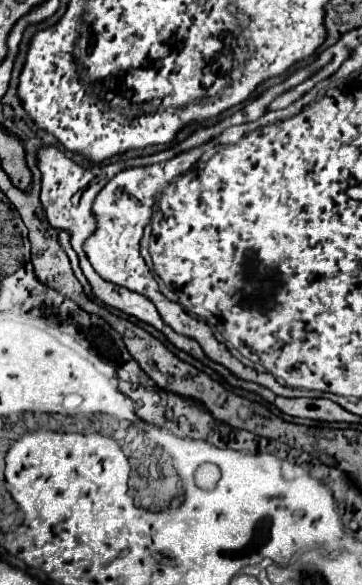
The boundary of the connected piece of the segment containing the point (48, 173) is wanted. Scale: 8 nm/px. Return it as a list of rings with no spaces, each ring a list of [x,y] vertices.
[[[240,113],[216,123],[214,127],[208,127],[208,129],[198,129],[194,135],[190,135],[184,143],[178,143],[176,147],[168,149],[168,151],[160,151],[156,155],[150,155],[150,157],[142,157],[142,159],[128,159],[128,161],[120,161],[120,163],[114,163],[114,165],[108,165],[108,167],[96,167],[96,169],[84,169],[76,163],[72,163],[62,151],[58,151],[56,147],[44,147],[38,151],[38,167],[40,167],[40,173],[42,173],[42,193],[40,193],[40,201],[44,205],[44,211],[46,211],[46,217],[50,221],[52,227],[56,229],[68,229],[72,233],[72,247],[76,253],[84,253],[84,241],[94,233],[94,227],[96,227],[96,219],[94,219],[94,213],[92,213],[92,203],[98,195],[98,191],[102,189],[102,185],[106,185],[116,173],[120,173],[122,169],[128,169],[128,167],[136,167],[136,165],[152,165],[152,163],[160,163],[160,161],[166,161],[166,159],[172,159],[172,155],[176,153],[182,153],[182,151],[188,151],[188,149],[194,149],[194,147],[200,147],[204,143],[208,143],[210,139],[222,135],[228,127],[232,125],[240,125]]]

